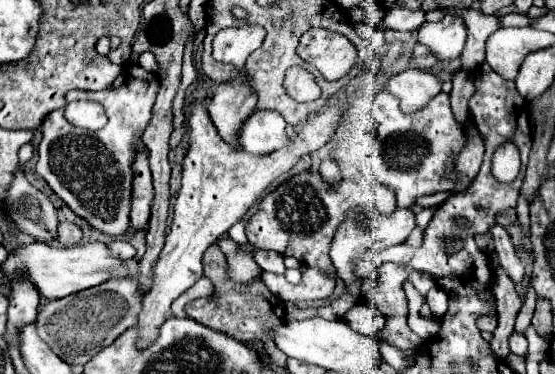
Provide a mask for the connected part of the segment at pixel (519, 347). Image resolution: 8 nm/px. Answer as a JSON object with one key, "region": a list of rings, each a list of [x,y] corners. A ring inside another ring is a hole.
{"region":[[[514,330],[510,336],[510,352],[518,354],[518,356],[526,356],[526,350],[528,350],[528,342],[526,342],[524,334]]]}

